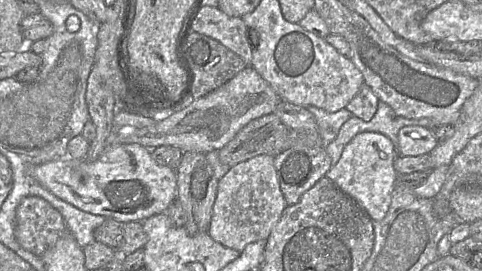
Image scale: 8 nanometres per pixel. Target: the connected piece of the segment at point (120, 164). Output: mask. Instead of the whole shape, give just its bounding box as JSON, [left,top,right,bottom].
[29,144,177,224]

